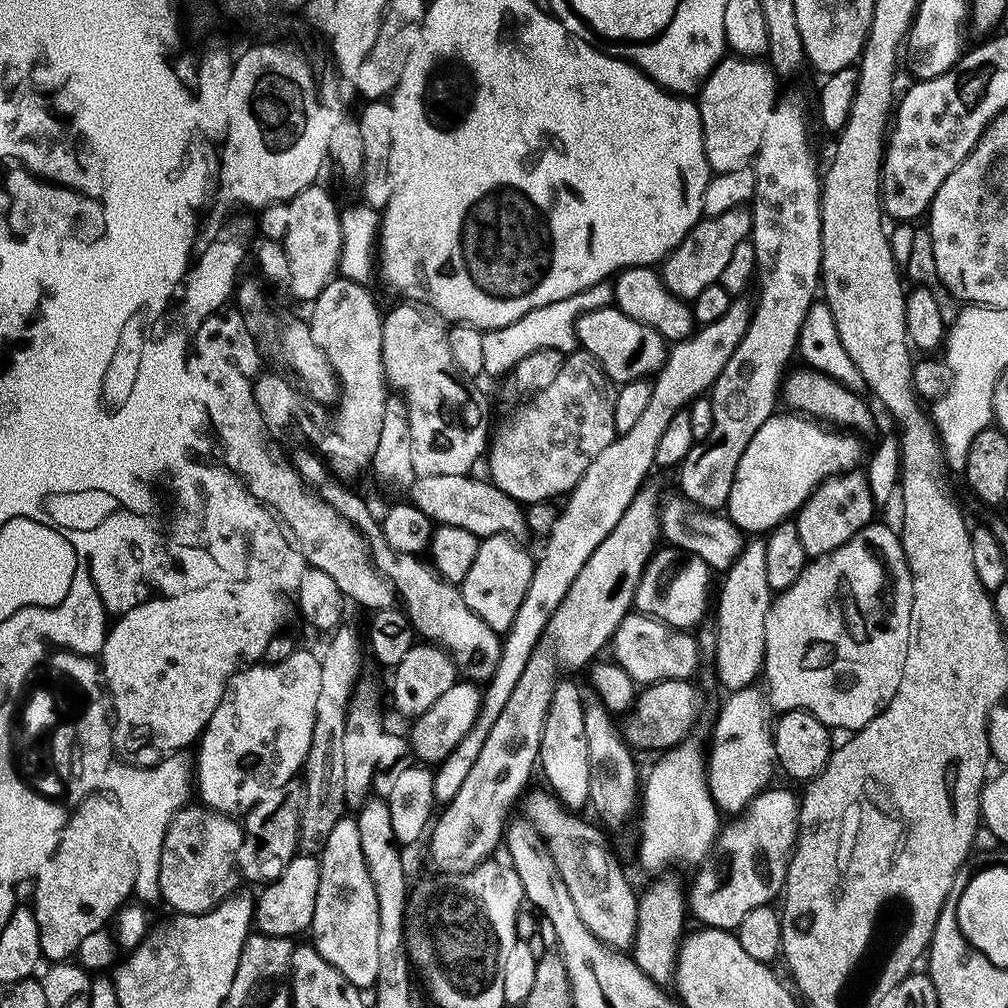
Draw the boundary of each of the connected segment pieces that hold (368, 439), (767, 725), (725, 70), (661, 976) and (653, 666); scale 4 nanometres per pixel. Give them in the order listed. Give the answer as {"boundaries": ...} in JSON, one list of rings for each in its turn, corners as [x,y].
{"boundaries":[[[[334,278],[317,294],[316,309],[310,315],[314,342],[326,350],[326,358],[330,358],[340,379],[340,399],[334,408],[336,425],[332,432],[336,435],[336,456],[344,468],[360,468],[374,460],[390,397],[382,358],[382,312],[376,309],[376,300],[368,290],[352,280]]],[[[753,686],[751,688],[739,688],[737,692],[731,693],[727,698],[728,705],[720,712],[720,717],[716,720],[716,729],[712,732],[712,748],[710,744],[710,751],[706,756],[706,771],[708,774],[708,789],[712,791],[712,801],[716,804],[717,809],[721,813],[727,814],[727,812],[732,812],[728,814],[739,814],[748,807],[748,804],[751,802],[759,792],[765,791],[769,787],[770,781],[768,779],[772,776],[772,768],[774,772],[774,765],[776,764],[776,747],[772,745],[772,734],[774,731],[774,712],[772,716],[772,708],[767,704],[766,701],[760,697],[759,687]]],[[[735,54],[721,60],[708,75],[708,80],[698,93],[698,103],[704,135],[704,153],[713,173],[747,168],[753,163],[762,146],[762,134],[766,134],[766,122],[770,122],[770,114],[778,103],[776,80],[778,81],[777,73],[763,59],[741,58]]],[[[660,880],[657,884],[652,884],[648,888],[648,893],[639,897],[636,906],[636,938],[632,941],[630,955],[635,960],[643,972],[655,984],[667,985],[667,980],[671,981],[676,975],[676,965],[678,963],[678,953],[682,947],[682,937],[685,935],[684,912],[686,916],[686,896],[672,880]]],[[[633,610],[622,618],[618,630],[612,635],[610,652],[616,655],[613,656],[615,663],[620,664],[637,685],[647,686],[660,680],[691,681],[702,659],[697,637],[692,635],[691,631],[671,628],[652,616]]]]}

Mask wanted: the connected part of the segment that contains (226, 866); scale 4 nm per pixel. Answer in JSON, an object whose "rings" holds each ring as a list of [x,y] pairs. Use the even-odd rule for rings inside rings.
{"rings":[[[198,806],[198,830],[190,838],[190,848],[184,848],[182,876],[160,876],[163,903],[168,903],[173,913],[197,916],[209,912],[237,891],[236,851],[244,833],[241,825],[232,820],[235,819],[231,815]]]}

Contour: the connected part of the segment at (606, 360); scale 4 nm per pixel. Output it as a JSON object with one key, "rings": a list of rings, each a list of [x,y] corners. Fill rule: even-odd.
{"rings":[[[605,306],[578,317],[576,339],[579,347],[600,365],[613,382],[651,377],[663,367],[670,349],[655,326],[636,321],[615,306]]]}

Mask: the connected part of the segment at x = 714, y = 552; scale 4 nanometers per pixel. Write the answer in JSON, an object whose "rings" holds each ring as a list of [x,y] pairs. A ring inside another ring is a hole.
{"rings":[[[674,494],[668,501],[666,499],[663,501],[660,531],[663,539],[671,547],[681,548],[702,558],[709,568],[720,574],[732,567],[732,563],[743,552],[746,543],[745,533],[741,532],[738,525],[733,520],[729,520],[727,515],[720,512],[705,512],[703,508],[688,503],[680,494]]]}

